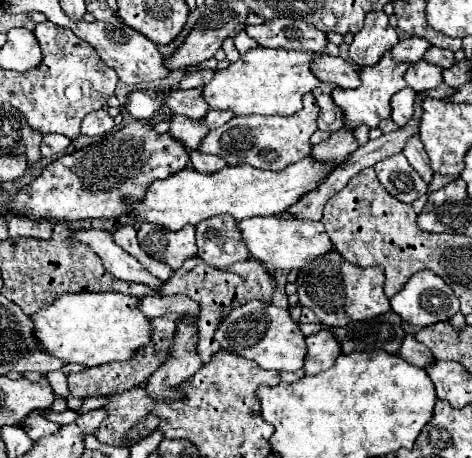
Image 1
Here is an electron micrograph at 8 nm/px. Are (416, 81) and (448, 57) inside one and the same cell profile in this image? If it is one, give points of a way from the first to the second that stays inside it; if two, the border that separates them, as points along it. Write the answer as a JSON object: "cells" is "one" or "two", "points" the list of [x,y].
{"cells":"two","points":[[423,59],[426,62],[435,64],[436,66],[440,66],[440,68],[443,69]]}

